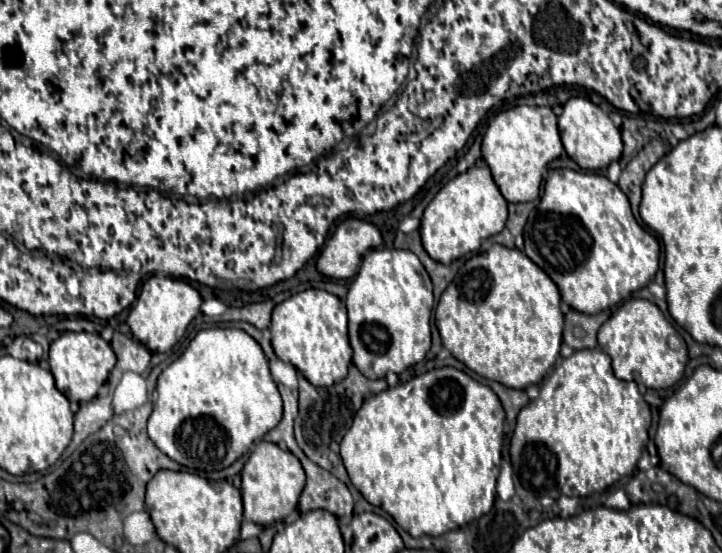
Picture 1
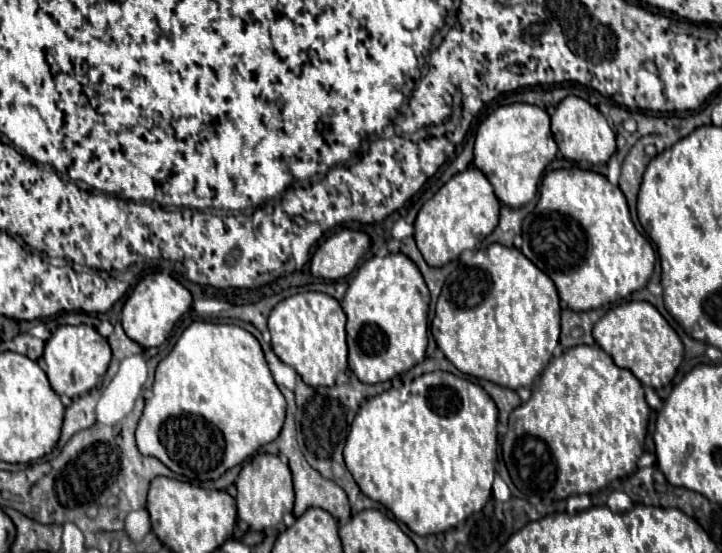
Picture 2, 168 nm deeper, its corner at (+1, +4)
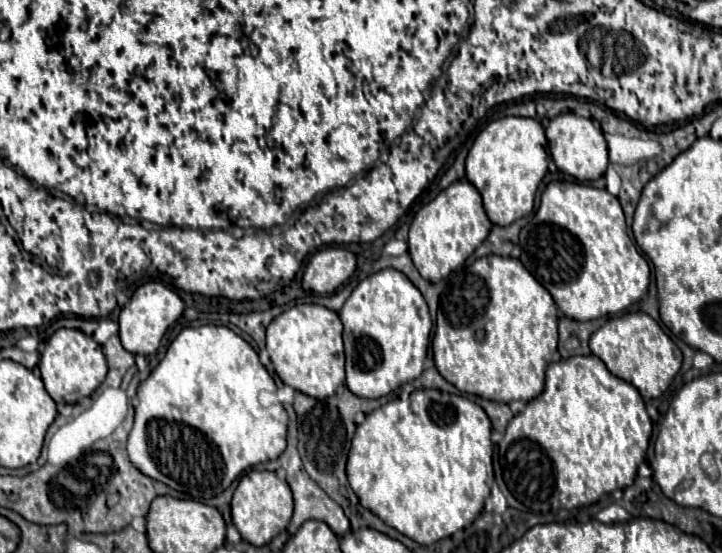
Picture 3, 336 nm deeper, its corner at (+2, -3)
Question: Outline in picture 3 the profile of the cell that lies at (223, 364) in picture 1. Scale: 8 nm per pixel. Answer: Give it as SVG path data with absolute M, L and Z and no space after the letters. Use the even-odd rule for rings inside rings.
M202 325L202 327L186 327L180 331L180 335L170 343L164 359L154 367L154 371L138 385L138 393L136 393L136 407L134 407L134 427L128 435L128 457L134 463L134 467L138 467L146 477L152 477L164 485L168 485L174 491L180 491L192 499L198 501L206 501L210 497L220 495L222 491L226 491L232 481L252 469L254 465L278 459L282 455L282 451L286 449L286 425L288 425L288 413L286 409L278 403L276 399L276 383L270 377L270 373L264 369L264 365L258 359L258 353L240 337L236 335L232 329L222 327L222 325Z

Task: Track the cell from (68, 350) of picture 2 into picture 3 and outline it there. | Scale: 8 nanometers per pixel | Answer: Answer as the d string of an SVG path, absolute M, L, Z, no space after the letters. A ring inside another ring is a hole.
M58 329L46 343L40 363L46 391L56 403L76 403L80 397L92 395L108 373L102 347L80 329Z

